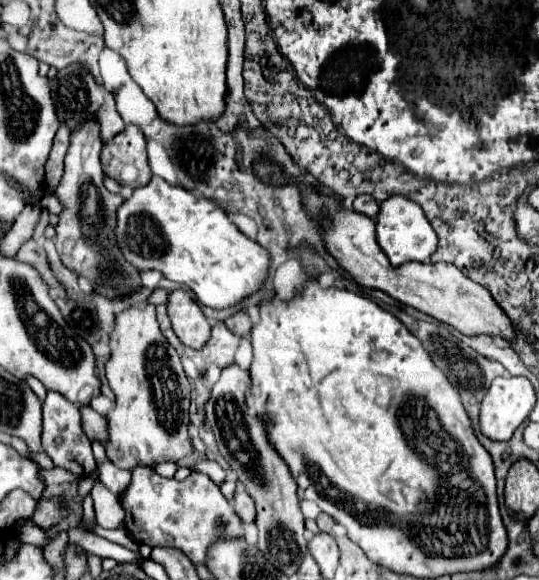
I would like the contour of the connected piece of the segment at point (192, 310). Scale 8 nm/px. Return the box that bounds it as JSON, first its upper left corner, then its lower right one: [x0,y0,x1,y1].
[167,290,211,348]

